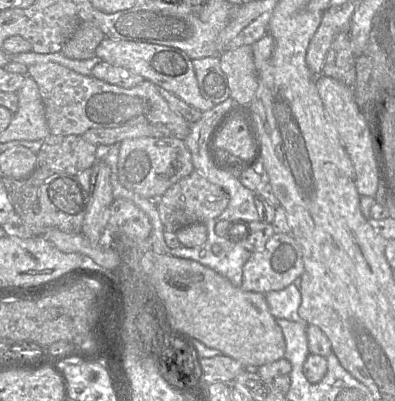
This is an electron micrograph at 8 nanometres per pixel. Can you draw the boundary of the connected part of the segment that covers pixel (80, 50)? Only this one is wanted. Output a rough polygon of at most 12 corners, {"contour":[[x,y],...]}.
{"contour":[[82,21],[60,52],[73,60],[91,59],[105,37]]}

